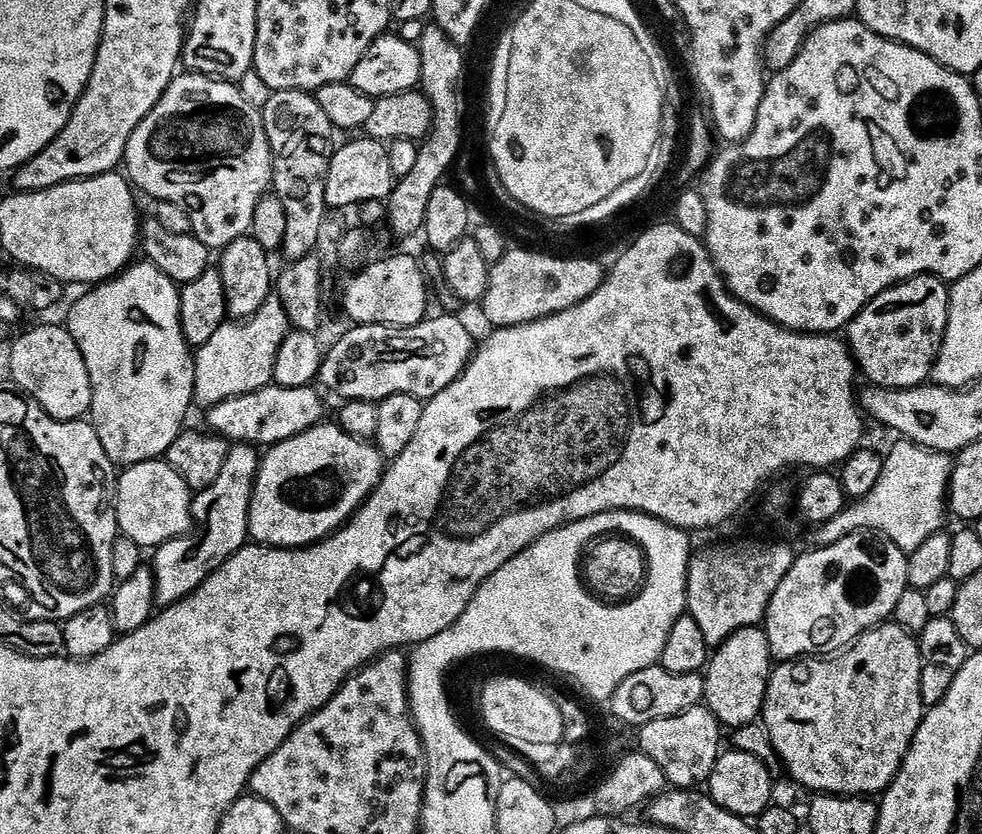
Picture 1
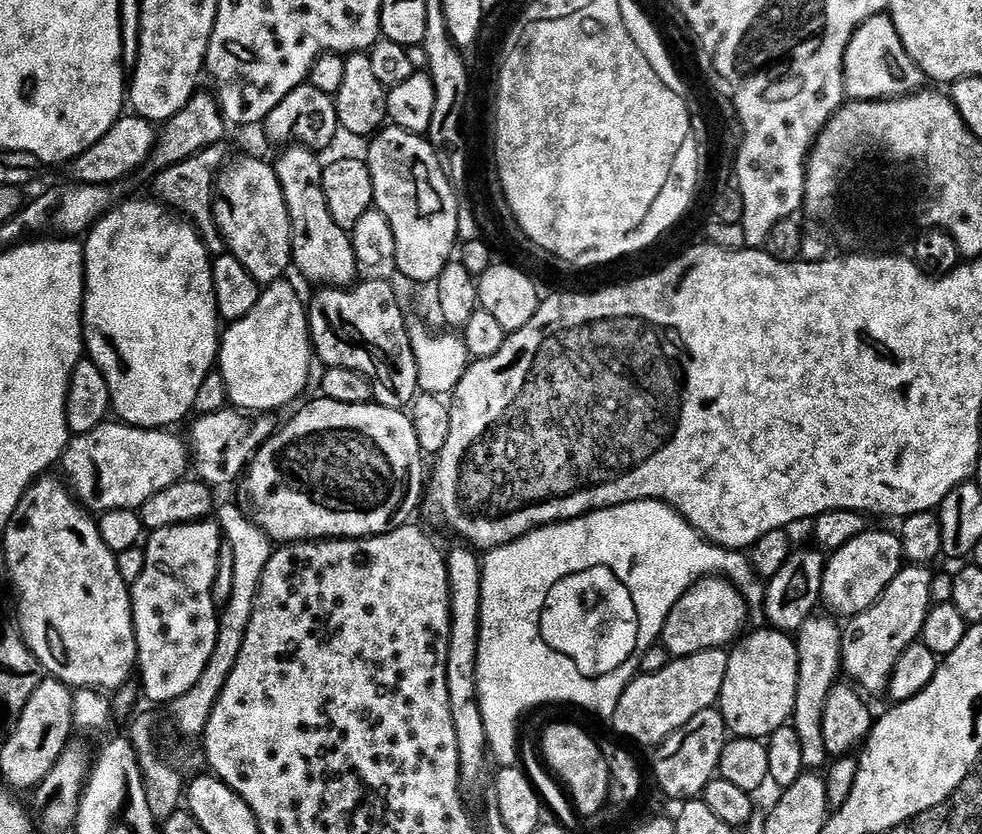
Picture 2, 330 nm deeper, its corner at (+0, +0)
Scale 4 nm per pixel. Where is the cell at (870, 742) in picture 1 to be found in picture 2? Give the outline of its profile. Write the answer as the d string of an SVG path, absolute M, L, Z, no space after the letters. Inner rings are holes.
M908 564L889 584L884 585L884 592L874 606L851 617L852 629L845 633L842 668L847 675L849 672L853 676L853 681L860 680L859 687L865 693L883 693L891 682L900 655L923 637L928 611L934 607L932 571L928 566Z

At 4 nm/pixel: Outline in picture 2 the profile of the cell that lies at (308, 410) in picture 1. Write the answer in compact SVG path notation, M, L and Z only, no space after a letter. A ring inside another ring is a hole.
M105 422L85 436L76 436L68 445L62 457L63 475L70 485L71 491L83 507L96 514L113 512L114 510L139 510L144 507L154 494L166 490L166 486L174 486L185 479L190 468L190 448L175 436L175 431L159 428L133 428L123 422Z

